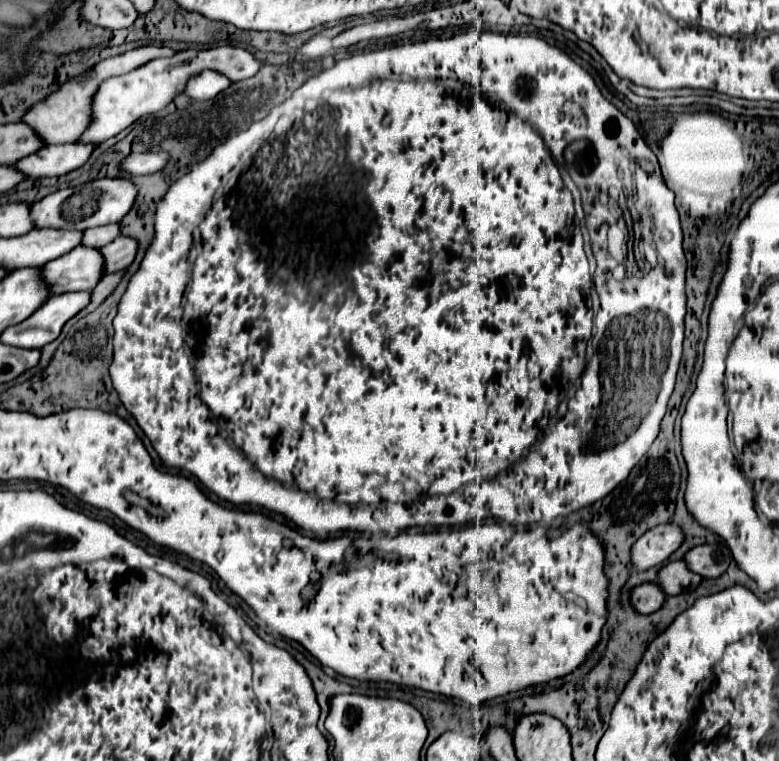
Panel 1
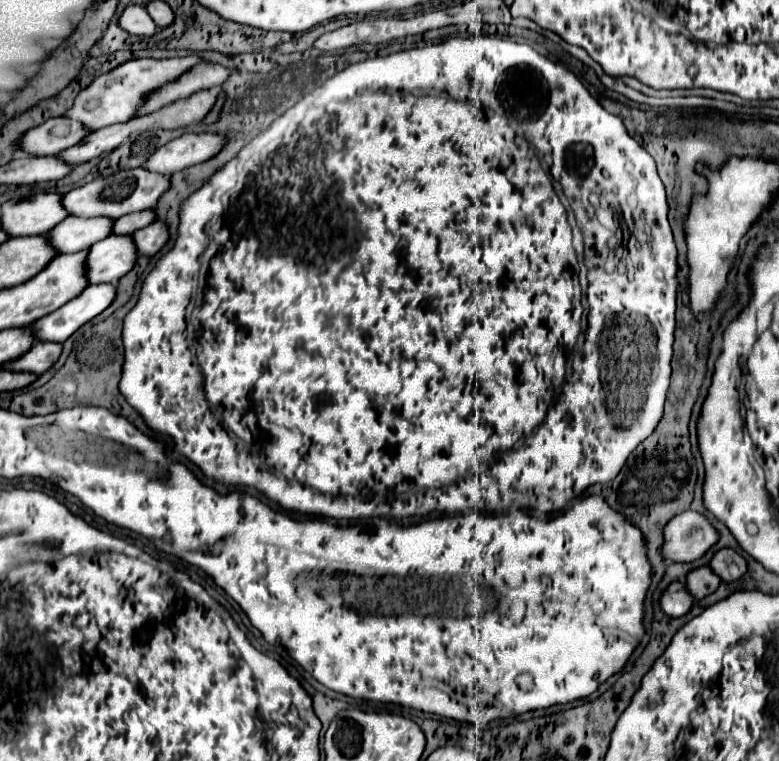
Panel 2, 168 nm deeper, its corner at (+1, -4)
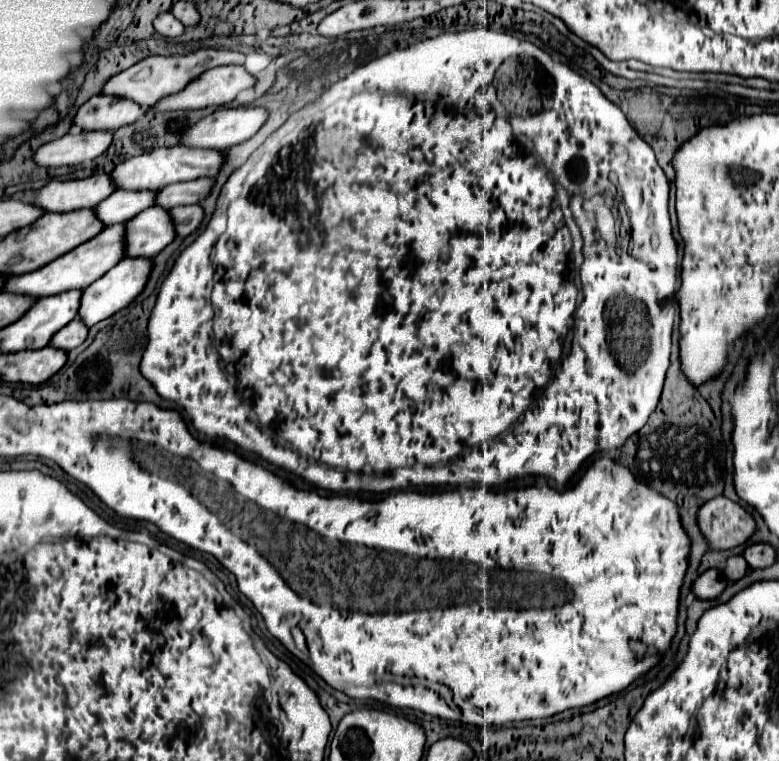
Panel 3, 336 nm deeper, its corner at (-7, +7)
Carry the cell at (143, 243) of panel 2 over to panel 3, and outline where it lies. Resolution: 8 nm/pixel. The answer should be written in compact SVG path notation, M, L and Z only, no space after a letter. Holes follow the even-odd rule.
M200 204L194 206L176 206L170 210L170 216L174 220L176 232L180 238L190 236L204 220L204 208Z

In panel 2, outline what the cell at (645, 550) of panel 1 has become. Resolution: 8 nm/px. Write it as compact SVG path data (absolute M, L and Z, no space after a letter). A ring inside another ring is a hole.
M684 511L670 519L664 527L664 545L662 557L666 561L696 561L700 559L708 547L718 541L716 529L708 523L708 519L694 511Z

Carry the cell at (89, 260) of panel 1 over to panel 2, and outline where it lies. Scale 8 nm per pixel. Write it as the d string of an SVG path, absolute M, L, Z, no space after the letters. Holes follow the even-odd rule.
M110 235L106 239L102 239L100 243L94 243L88 249L86 255L86 279L88 283L110 283L116 285L120 277L124 277L136 263L136 247L132 247L132 239L128 237L118 237L118 235Z

